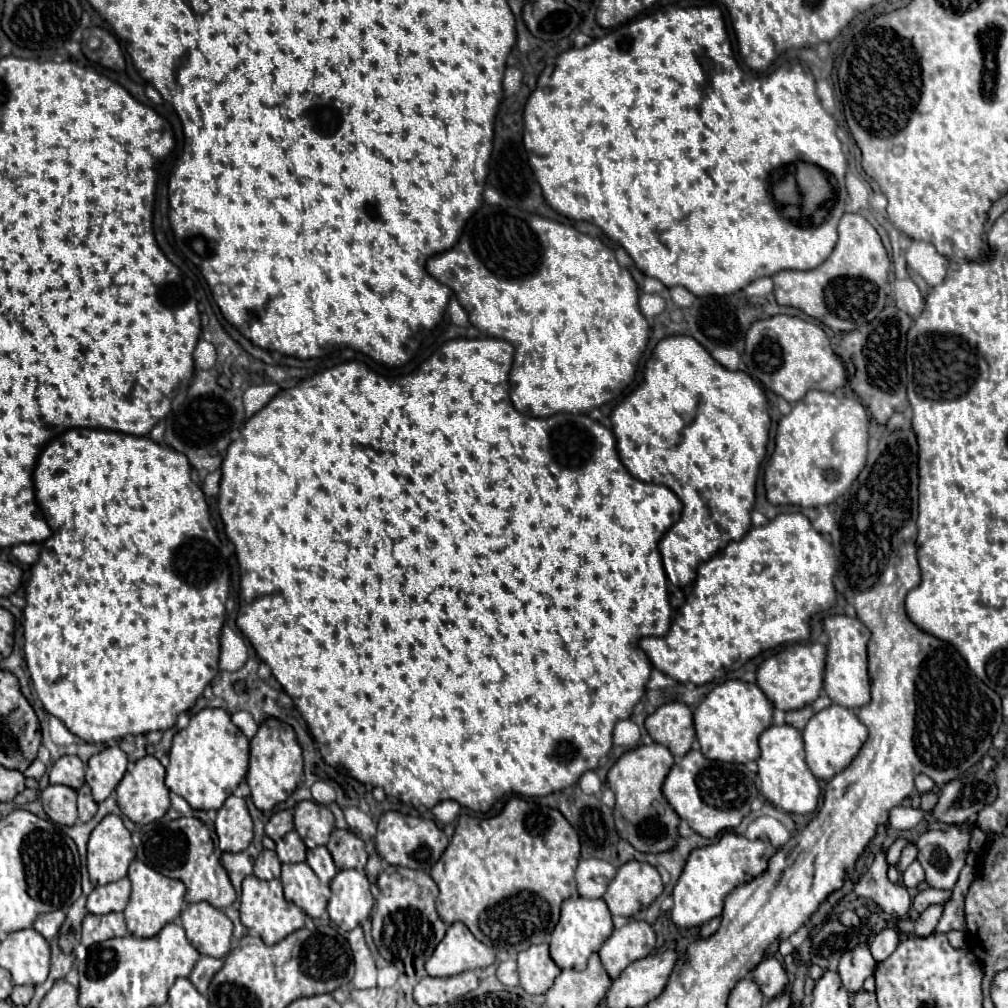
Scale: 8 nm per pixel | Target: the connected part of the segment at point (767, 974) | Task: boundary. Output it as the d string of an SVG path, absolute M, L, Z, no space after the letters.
M765 957L753 971L751 971L753 981L759 985L761 993L767 999L773 999L781 995L787 987L787 973L783 965L775 957Z

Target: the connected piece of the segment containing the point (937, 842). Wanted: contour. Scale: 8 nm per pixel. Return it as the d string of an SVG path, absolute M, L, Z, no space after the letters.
M951 827L949 831L927 831L915 841L919 849L917 859L925 869L925 883L931 889L953 889L953 885L957 883L957 875L965 865L965 857L969 851L969 833L969 829Z

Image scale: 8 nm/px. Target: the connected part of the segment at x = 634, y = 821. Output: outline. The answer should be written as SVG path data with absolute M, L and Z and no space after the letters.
M653 743L653 745L641 745L637 749L627 751L607 773L607 783L613 789L617 803L615 803L615 827L617 833L621 835L621 839L625 839L627 843L631 843L637 851L641 853L663 853L663 851L671 851L677 845L679 839L679 815L675 813L675 809L667 803L667 799L663 797L663 781L669 773L669 769L673 767L673 755L667 747Z

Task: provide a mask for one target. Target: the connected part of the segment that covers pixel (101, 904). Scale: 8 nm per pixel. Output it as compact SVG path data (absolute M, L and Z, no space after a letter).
M127 877L103 887L95 887L93 893L87 897L87 911L95 915L123 911L129 901L129 893L131 893L131 883Z

